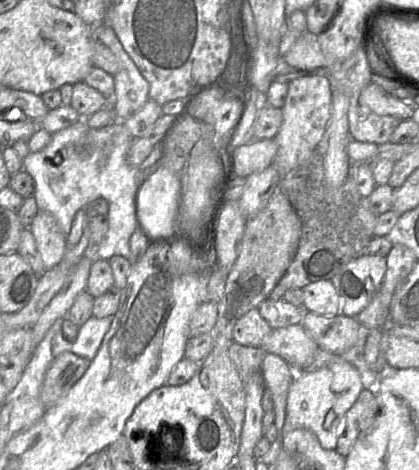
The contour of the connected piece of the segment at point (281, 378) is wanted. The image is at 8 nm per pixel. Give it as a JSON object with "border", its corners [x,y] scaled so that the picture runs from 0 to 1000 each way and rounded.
{"border":[[[637,751],[623,777],[630,819],[644,832],[656,877],[654,902],[663,930],[675,930],[673,911],[683,891],[690,823],[706,800],[702,783],[663,755]]]}

